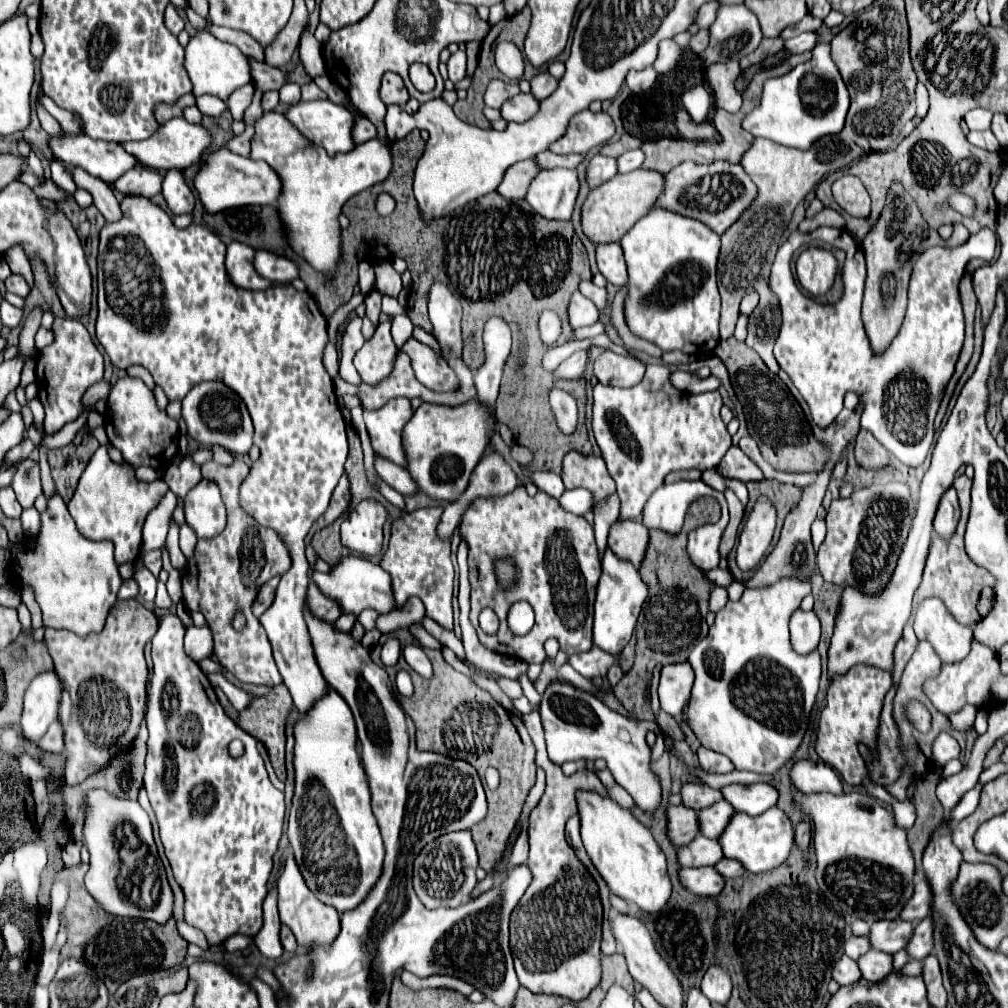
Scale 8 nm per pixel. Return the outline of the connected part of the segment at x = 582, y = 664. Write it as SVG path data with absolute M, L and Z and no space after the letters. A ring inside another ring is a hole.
M591 648L583 654L573 654L569 658L569 664L585 678L605 678L607 670L613 664L619 664L619 656L611 658L605 652L599 652L599 648Z

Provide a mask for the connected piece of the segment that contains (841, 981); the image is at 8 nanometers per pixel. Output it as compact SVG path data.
M841 956L841 960L837 960L837 964L833 964L833 980L839 986L847 986L849 982L857 982L861 980L861 972L855 964L855 960L851 960L849 956Z

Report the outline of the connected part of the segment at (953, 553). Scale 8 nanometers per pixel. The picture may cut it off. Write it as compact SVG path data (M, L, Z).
M957 476L955 478L955 490L959 496L959 506L961 506L961 518L957 524L955 534L951 536L951 540L945 544L945 540L935 538L933 546L929 550L927 562L925 562L925 570L923 570L923 578L919 588L915 590L915 598L913 604L919 604L925 598L941 598L943 604L949 608L949 612L963 624L969 626L971 622L979 622L989 610L991 610L991 602L993 602L993 586L995 586L995 578L981 566L973 564L963 548L963 534L965 534L965 524L967 524L971 503L971 480L967 476Z

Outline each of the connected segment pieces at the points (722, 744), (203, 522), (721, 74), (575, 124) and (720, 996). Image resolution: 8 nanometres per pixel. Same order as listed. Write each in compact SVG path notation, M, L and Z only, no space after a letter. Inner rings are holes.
M783 578L779 580L777 584L769 586L769 588L753 588L753 590L745 590L743 596L737 600L737 602L727 602L727 606L717 612L715 616L715 624L709 628L709 634L693 648L693 652L689 654L689 664L691 668L695 670L695 686L693 686L693 694L691 694L691 700L689 700L689 708L687 708L687 726L693 730L693 734L697 736L697 740L701 742L701 746L709 748L709 750L715 750L715 752L721 752L725 754L737 770L751 770L751 772L757 772L757 774L773 774L777 772L785 762L789 762L793 758L793 752L799 748L801 740L803 740L803 734L807 730L807 724L809 724L809 712L815 704L815 696L817 696L817 688L819 688L819 676L821 676L821 656L819 652L811 652L811 654L797 654L793 648L791 648L791 642L789 642L789 616L799 608L801 604L801 598L811 594L811 584L809 582L803 582L799 578Z
M201 480L187 494L185 520L197 538L213 538L225 528L225 506L213 480Z
M738 60L717 62L706 69L705 78L713 90L717 108L723 108L727 112L737 112L741 108L741 94L733 86L740 74Z
M581 110L573 120L569 120L569 130L565 136L549 146L551 152L557 154L587 154L593 146L603 146L613 136L615 126L607 112L591 112Z
M713 964L709 966L709 970L705 972L703 980L701 980L701 992L715 1004L725 1004L731 996L731 978L729 974Z

